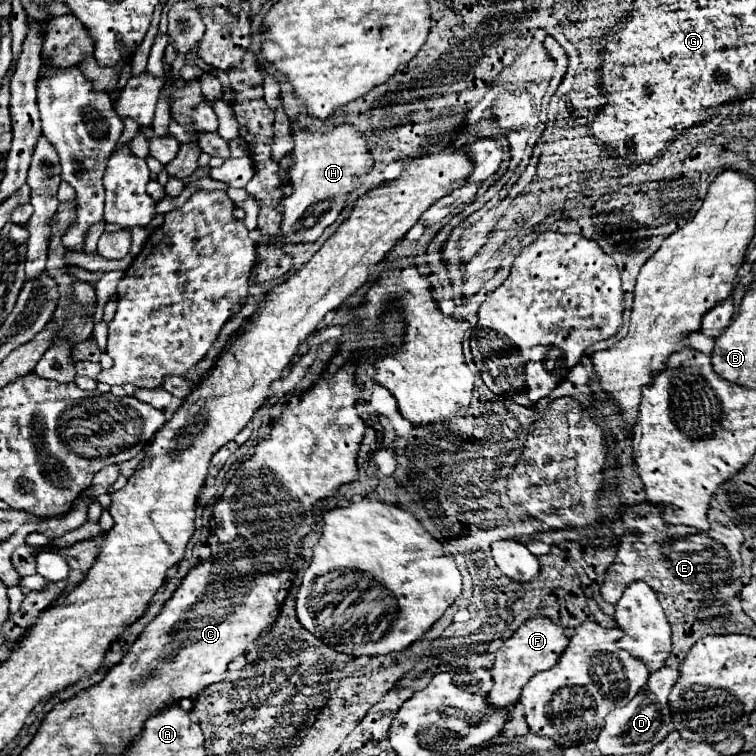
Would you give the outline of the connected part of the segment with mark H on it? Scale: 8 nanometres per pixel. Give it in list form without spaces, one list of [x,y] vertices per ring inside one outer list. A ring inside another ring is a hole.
[[[341,124],[327,134],[295,132],[293,158],[295,166],[291,168],[291,182],[285,192],[291,192],[283,198],[285,218],[281,222],[283,244],[315,242],[327,226],[331,226],[341,210],[347,206],[347,196],[359,188],[365,180],[365,174],[373,168],[375,160],[369,152],[367,136],[363,130]]]

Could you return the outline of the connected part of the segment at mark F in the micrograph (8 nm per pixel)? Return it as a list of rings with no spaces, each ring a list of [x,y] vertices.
[[[537,616],[527,620],[509,640],[503,642],[503,646],[497,650],[495,656],[495,664],[491,670],[491,678],[493,678],[493,688],[487,694],[487,702],[491,708],[513,708],[519,700],[519,694],[523,690],[523,686],[537,674],[543,670],[549,670],[557,664],[559,656],[563,654],[563,650],[567,648],[569,638],[565,634],[565,630],[555,624],[549,618]]]

